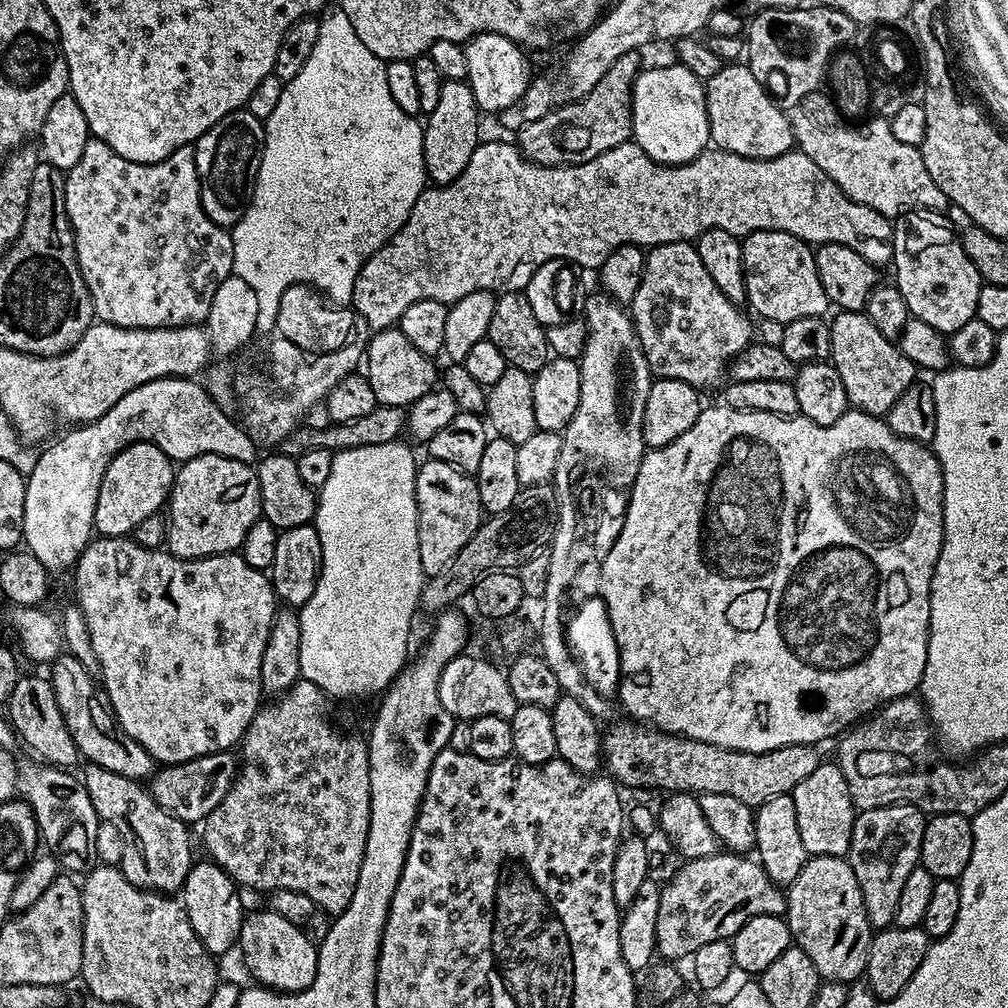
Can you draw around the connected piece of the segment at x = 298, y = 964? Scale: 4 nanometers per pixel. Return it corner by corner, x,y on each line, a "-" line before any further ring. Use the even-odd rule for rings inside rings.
265,910
262,912
249,912
243,917
241,922
241,932
239,944
246,958
246,966
249,967
251,979
257,985
272,989
273,992
301,992
306,990
316,977
316,967
318,958
316,957
318,948
310,937
304,933
305,929
294,922
286,922
282,914

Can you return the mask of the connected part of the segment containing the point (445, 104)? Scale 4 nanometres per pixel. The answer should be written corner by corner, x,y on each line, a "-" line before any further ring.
467,79
445,80
438,97
438,106
427,113
424,126
424,170
433,185
453,184
466,170
470,154
482,143
480,136
482,113
474,102

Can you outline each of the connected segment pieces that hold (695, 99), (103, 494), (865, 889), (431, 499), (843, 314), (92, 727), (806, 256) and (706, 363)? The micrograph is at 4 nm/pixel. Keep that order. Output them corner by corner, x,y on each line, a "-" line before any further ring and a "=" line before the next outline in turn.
679,62
648,67
636,76
632,87
633,141
657,164
676,167
688,164
711,143
709,114
706,110
705,85
=
132,444
122,450
110,462
102,478
97,509
94,510
95,531
100,536
127,537
138,522
165,507
168,493
172,491
173,475
174,461
154,444
=
912,804
866,808
857,815
846,859
854,870
854,878
858,878
862,902
866,906
868,921
873,929
891,928
896,923
898,897
902,895
902,886
906,883
910,870
921,863
920,851
925,823
925,813
=
425,459
416,469
414,494
418,510
418,558
425,577
444,572
458,558
458,550
474,538
482,523
482,509
478,498
478,486
467,472
459,472
446,462
=
840,310
835,314
837,316
830,320
830,363
838,370
842,386
846,386
849,405
857,412
887,417
890,406
894,406
894,402
898,402
901,394
917,379
916,365
900,352
893,341
878,334
874,322
870,322
863,312
=
61,654
50,664
54,698
57,699
58,710
65,719
66,730
74,740
79,755
88,764
102,766
102,770
110,770
114,774
122,774
122,778
131,780
147,781
154,771
154,761
134,738
120,731
119,724
115,719
100,720
100,708
96,705
96,692
98,696
98,684
94,676
87,672
86,668
72,655
=
751,232
750,235
743,237
742,240
742,262
744,263
744,285
746,286
746,294
748,295
747,303
752,304
751,311
757,312
757,317
774,319
784,325
794,322
798,318
814,318
815,316
823,317
824,311
830,308
830,301
826,290
822,290
822,282
818,278
818,266
816,265
816,254
813,245
807,244
804,240
794,238
794,234
786,234
785,232
=
679,240
647,249
642,282
638,282
638,294
632,299
630,315
653,377
686,382
698,390
719,389
725,383
730,362
754,340
754,324
748,321
749,313
744,310
741,305
732,304
730,298
714,286
714,278
706,274
706,266
702,266
702,258
698,258
695,243

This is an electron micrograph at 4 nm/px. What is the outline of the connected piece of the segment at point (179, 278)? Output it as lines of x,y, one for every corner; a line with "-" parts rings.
90,138
86,142
86,150
82,150
82,158
78,158
78,162
74,162
74,166
67,169
64,189
66,190
66,214
74,234
78,266
88,287
88,293
92,299
92,311
97,321
113,324
119,328
181,328
187,324
200,326
205,323
207,315
210,314
210,304
214,299
215,290
228,276
233,275
234,242
231,231
212,221
202,206
200,179
196,169
196,150
193,145
187,144
174,150
174,154
170,154
162,162
139,164
122,158
122,154
110,150
106,142

